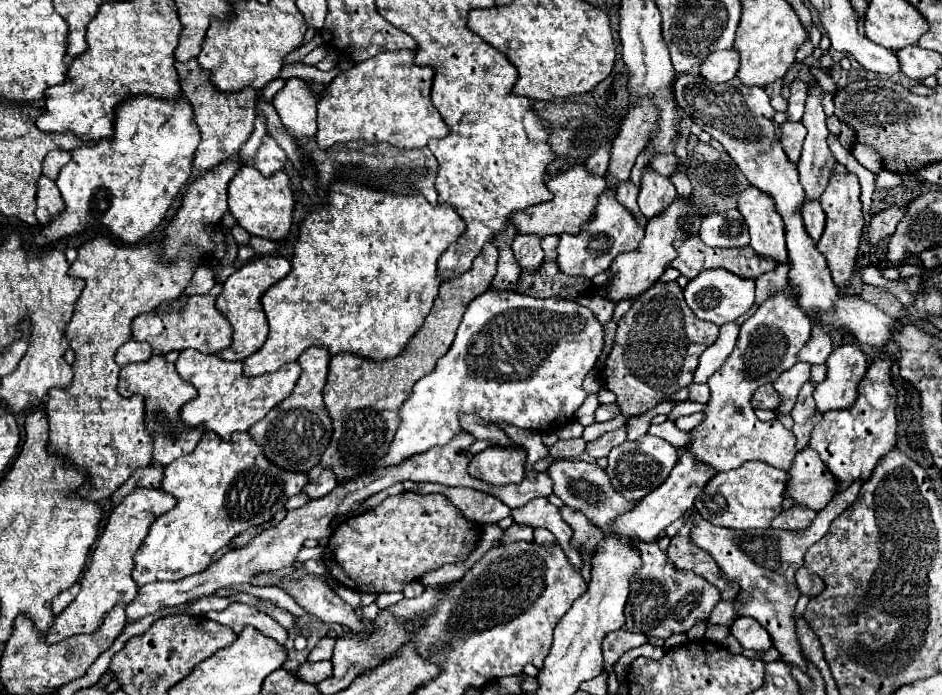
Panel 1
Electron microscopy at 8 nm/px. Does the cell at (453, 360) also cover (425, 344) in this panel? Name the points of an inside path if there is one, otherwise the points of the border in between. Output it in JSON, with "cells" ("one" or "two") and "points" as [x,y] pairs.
{"cells":"two","points":[[408,397],[413,393],[414,385],[423,376],[432,372],[437,362],[451,348],[463,314],[468,306]]}

